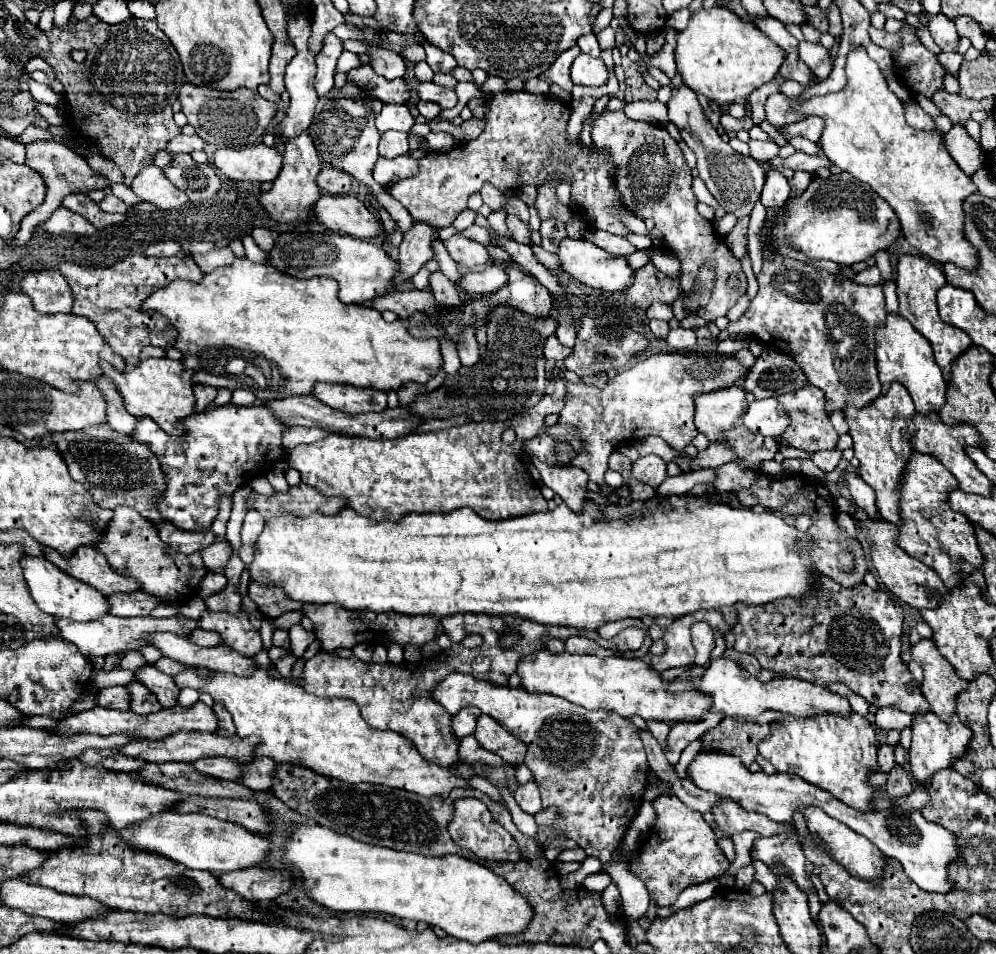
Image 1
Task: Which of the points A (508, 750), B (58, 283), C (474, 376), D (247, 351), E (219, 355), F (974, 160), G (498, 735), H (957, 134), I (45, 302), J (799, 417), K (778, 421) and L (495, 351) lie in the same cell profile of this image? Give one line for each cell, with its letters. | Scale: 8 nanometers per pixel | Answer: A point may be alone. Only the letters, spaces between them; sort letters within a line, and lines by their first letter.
A G
B I
C L
D E
F H
J
K

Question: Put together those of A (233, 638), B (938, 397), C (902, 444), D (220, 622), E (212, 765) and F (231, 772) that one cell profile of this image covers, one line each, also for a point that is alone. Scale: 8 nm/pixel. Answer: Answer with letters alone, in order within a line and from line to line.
A D
B
C
E F

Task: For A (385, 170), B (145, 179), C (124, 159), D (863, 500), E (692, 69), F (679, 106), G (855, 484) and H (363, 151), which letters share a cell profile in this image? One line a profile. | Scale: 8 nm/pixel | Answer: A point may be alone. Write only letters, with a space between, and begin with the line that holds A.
A
B
C
D G
E
F
H

